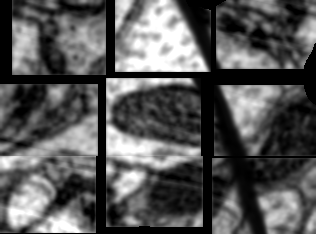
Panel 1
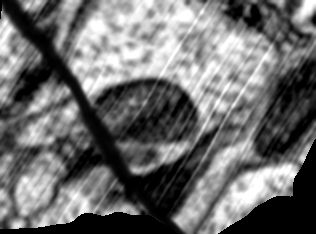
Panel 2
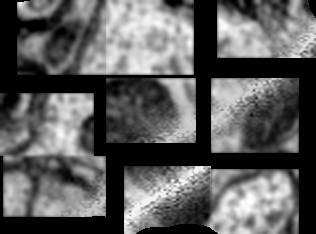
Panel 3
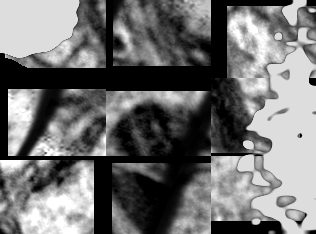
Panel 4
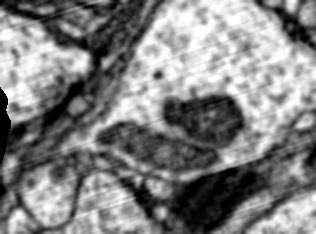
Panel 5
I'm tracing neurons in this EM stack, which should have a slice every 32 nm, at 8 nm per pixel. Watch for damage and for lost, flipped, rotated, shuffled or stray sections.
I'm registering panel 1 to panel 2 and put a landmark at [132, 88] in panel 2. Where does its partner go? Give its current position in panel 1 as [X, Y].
[149, 96]

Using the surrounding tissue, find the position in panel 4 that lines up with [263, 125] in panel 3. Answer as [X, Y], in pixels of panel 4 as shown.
[228, 130]

